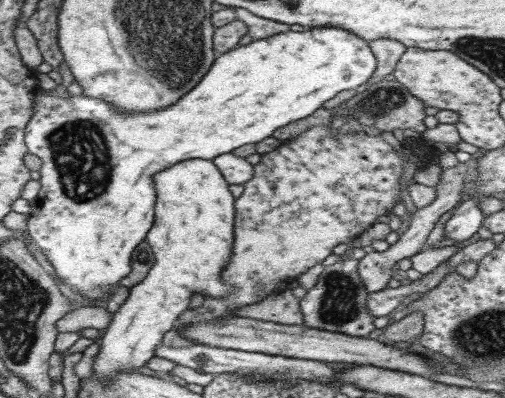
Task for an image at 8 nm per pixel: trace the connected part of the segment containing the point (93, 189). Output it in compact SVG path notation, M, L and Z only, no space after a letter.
M325 25L325 27L305 28L302 32L289 30L285 33L277 33L277 35L271 35L271 37L265 37L265 39L255 39L247 45L237 46L235 49L227 51L227 53L216 59L213 66L209 68L207 75L193 87L191 93L185 93L179 101L175 101L175 105L169 105L165 109L151 111L151 113L121 113L113 105L109 105L109 102L85 94L71 95L63 99L63 97L53 95L49 90L43 92L42 87L39 85L33 98L33 101L35 101L33 102L33 105L35 105L33 106L33 116L27 122L24 135L24 141L29 153L36 155L42 161L39 170L40 179L38 180L41 189L31 213L28 215L29 235L41 248L47 260L51 262L59 278L62 278L69 287L74 287L80 295L88 299L106 299L107 302L111 298L110 290L113 292L115 284L115 287L119 286L120 281L125 279L131 272L133 250L146 239L147 232L152 228L155 197L157 197L157 190L155 190L155 184L153 184L153 175L155 173L159 173L159 171L163 171L167 167L173 167L179 161L189 159L213 160L224 153L231 153L234 149L246 143L259 143L266 137L271 137L277 129L310 116L317 111L317 108L321 108L327 100L335 97L339 91L357 89L359 85L371 78L376 66L377 61L371 47L369 47L369 41L365 41L365 39L357 37L355 33L345 31L345 29L337 27L337 25Z

